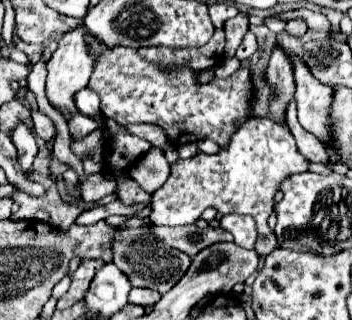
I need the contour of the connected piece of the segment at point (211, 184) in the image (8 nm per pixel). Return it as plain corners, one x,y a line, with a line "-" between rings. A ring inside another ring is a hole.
254,116
242,124
228,146
218,154
196,154
188,160
172,164
166,184
152,194
150,220
156,226
186,226
194,224
206,208
216,208
222,214
250,214
258,226
258,254
270,254
276,248
276,236
268,228
272,200
284,176
306,172
310,162
298,152
296,140
286,124
276,124
268,118

